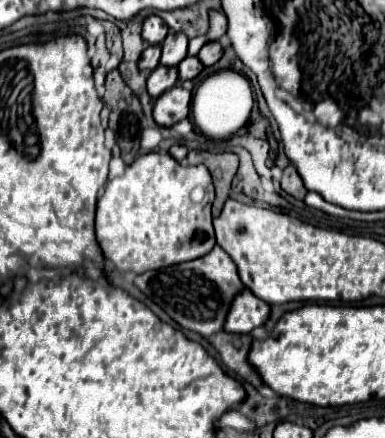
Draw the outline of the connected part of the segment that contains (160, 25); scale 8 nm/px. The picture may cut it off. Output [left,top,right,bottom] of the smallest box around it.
[143,16,167,44]

